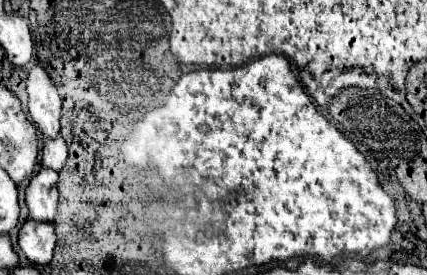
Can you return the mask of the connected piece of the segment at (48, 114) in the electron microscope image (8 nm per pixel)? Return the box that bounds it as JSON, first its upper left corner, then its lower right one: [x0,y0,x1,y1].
[27,60,61,136]

